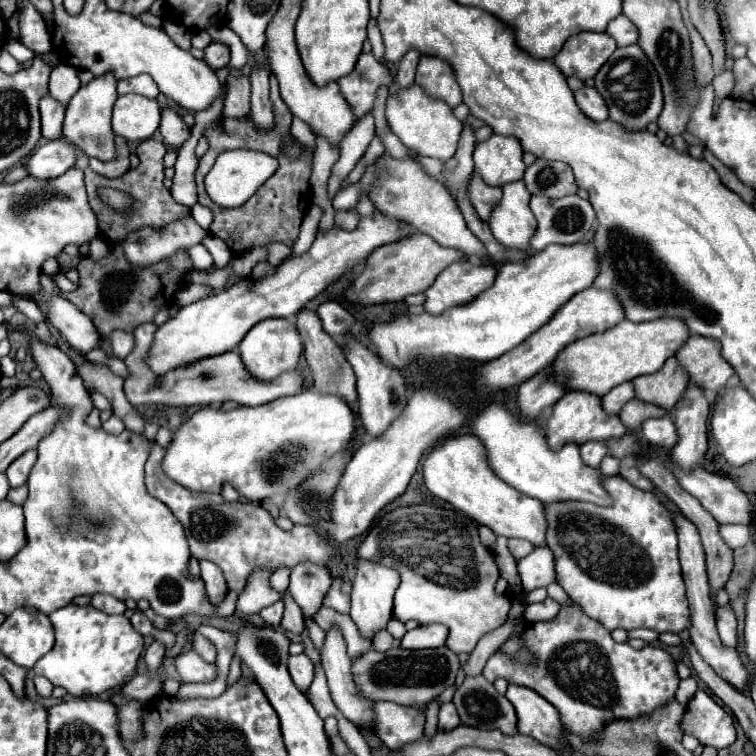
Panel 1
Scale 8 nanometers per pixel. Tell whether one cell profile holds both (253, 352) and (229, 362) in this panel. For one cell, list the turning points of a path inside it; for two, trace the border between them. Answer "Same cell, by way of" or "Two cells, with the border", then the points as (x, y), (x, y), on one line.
Two cells, with the border (237, 350), (245, 368), (260, 381), (271, 381), (285, 372), (299, 369)

